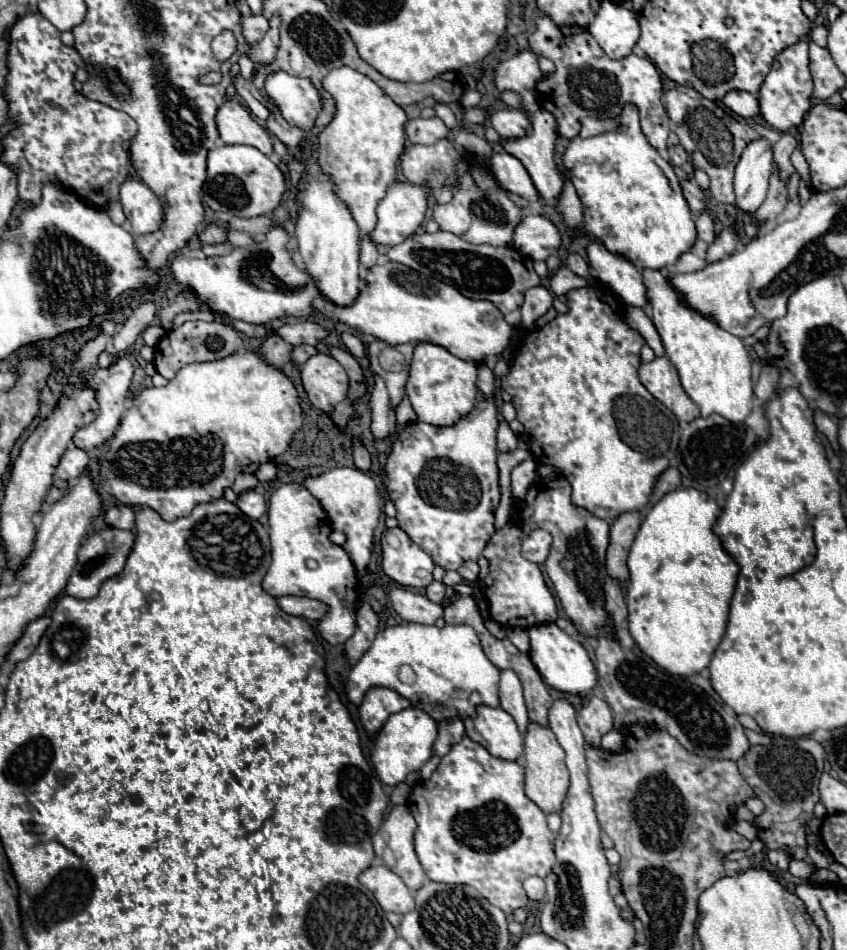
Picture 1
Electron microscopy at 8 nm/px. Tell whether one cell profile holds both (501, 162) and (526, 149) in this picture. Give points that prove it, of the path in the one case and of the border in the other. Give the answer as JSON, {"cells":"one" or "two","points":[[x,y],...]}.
{"cells":"two","points":[[500,150],[520,160],[520,163],[524,165],[526,171],[530,174],[540,199]]}

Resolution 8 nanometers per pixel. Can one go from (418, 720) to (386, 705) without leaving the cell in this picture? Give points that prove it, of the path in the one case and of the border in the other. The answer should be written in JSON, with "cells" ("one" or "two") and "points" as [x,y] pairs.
{"cells":"two","points":[[373,741],[376,738],[377,732],[384,726],[390,715],[404,711],[404,709],[409,709],[411,706]]}

